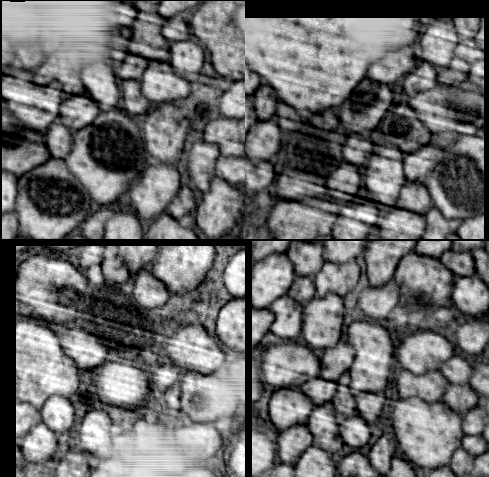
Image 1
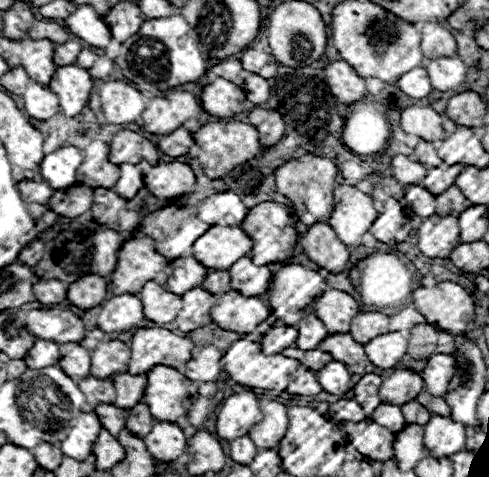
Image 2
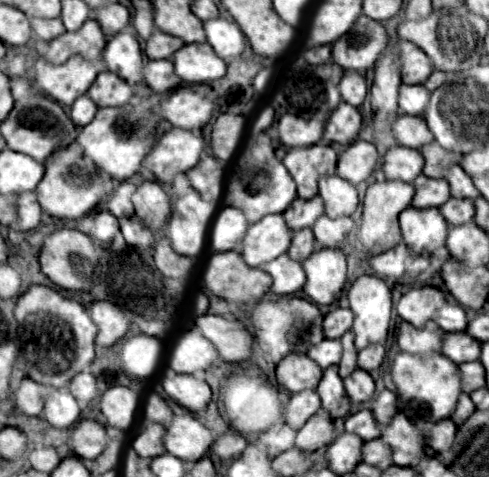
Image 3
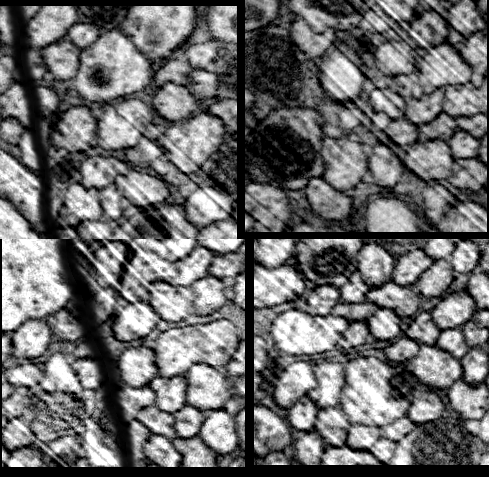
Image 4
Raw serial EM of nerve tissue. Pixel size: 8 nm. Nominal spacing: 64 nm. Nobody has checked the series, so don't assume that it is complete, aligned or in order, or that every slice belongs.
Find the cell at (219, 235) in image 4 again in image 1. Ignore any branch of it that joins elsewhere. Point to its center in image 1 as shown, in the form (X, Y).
(271, 276)

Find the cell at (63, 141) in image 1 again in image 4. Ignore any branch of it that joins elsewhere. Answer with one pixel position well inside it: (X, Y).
(83, 34)

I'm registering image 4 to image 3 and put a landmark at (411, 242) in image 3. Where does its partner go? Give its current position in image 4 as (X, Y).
(224, 376)

